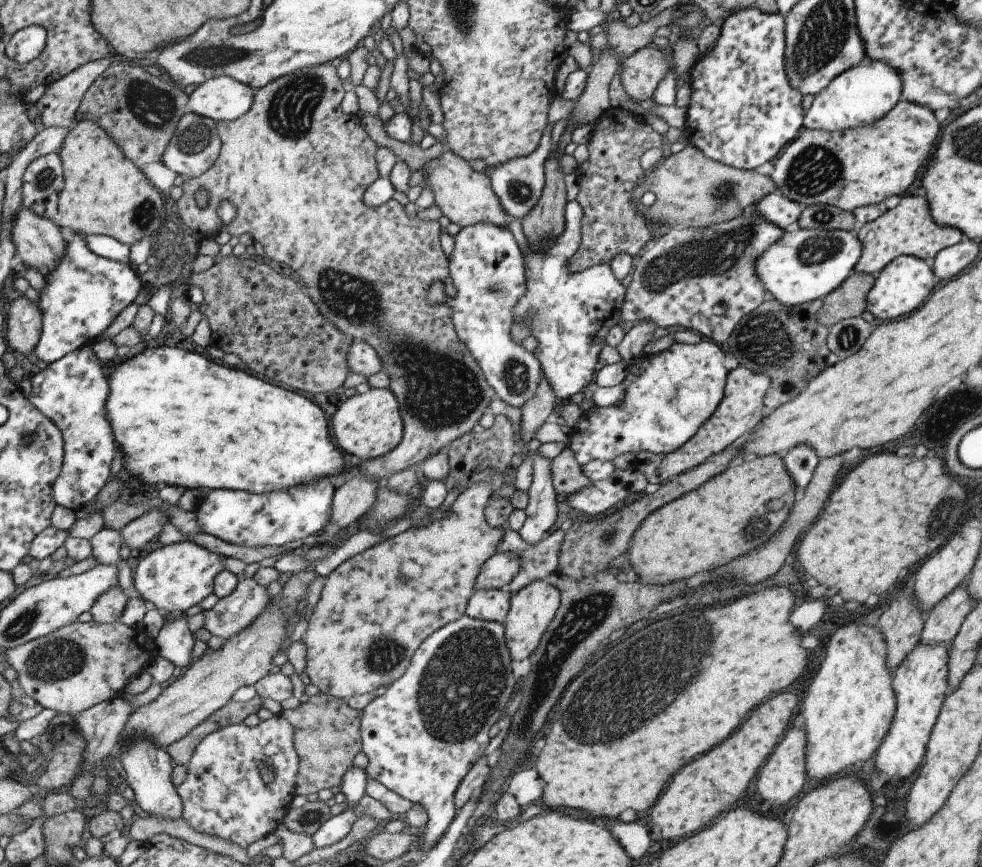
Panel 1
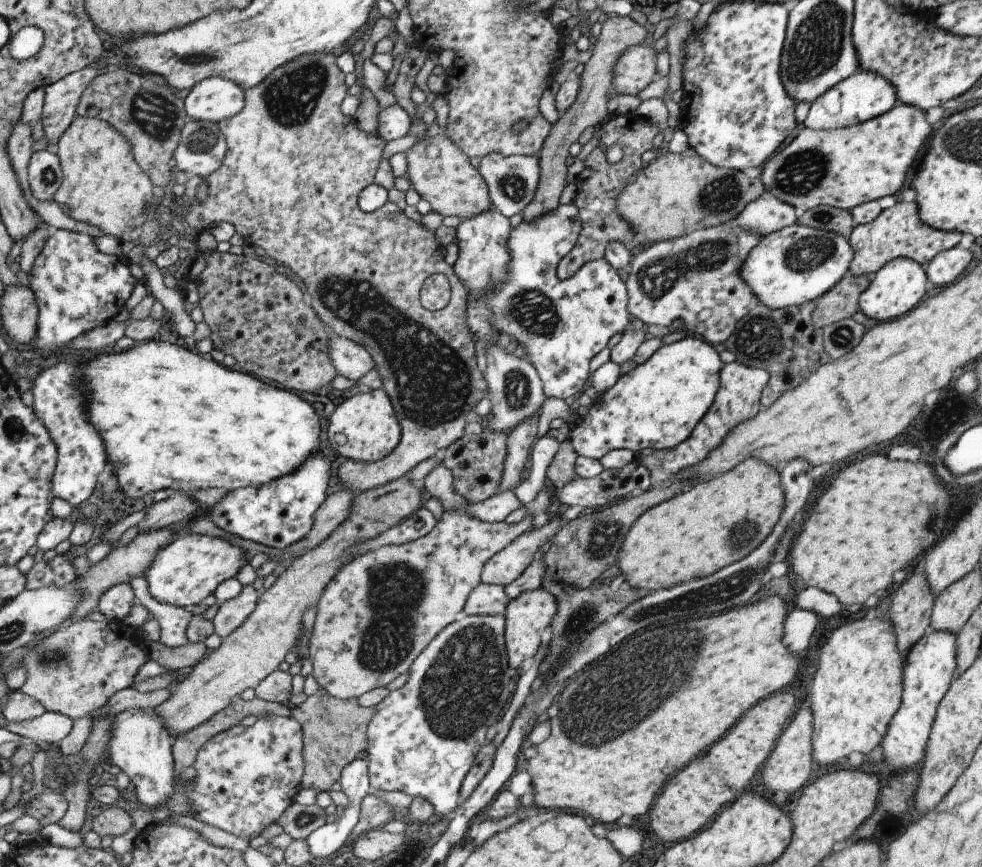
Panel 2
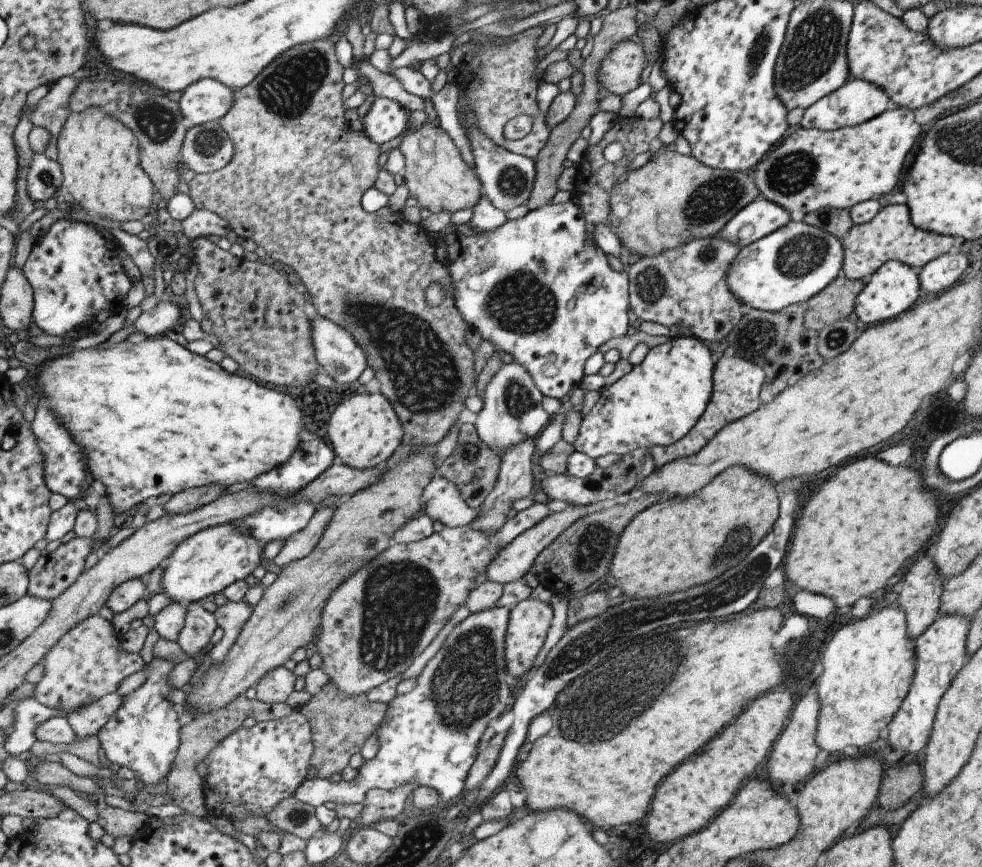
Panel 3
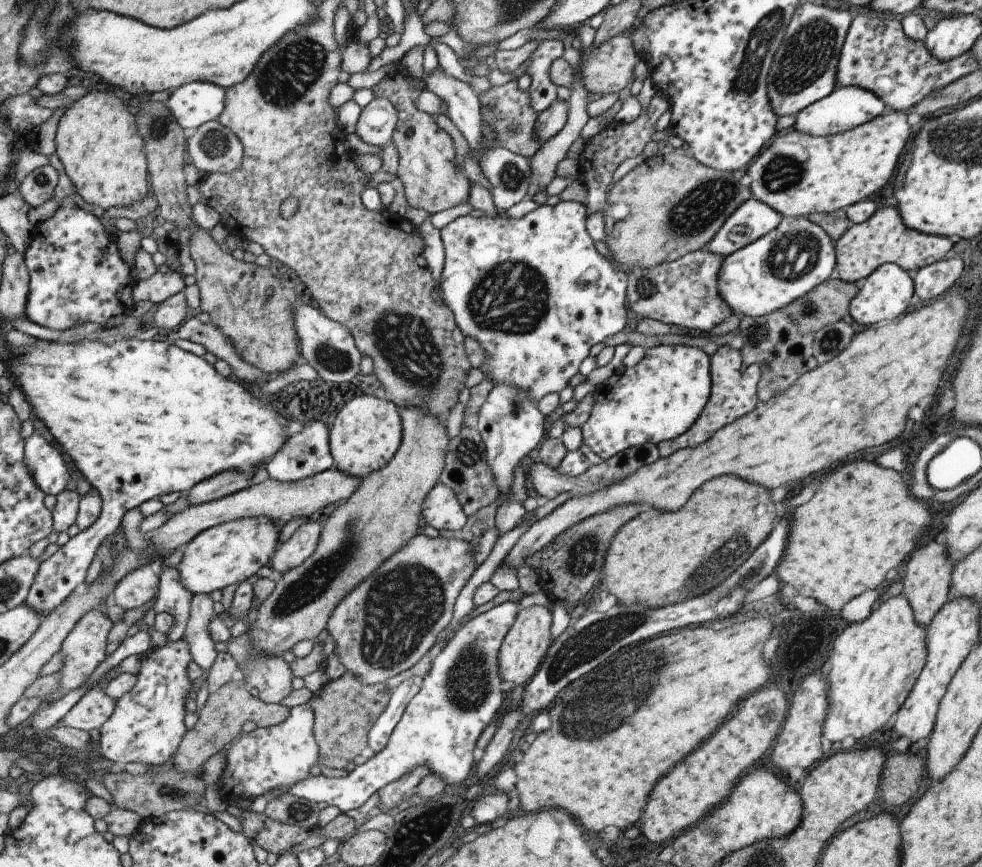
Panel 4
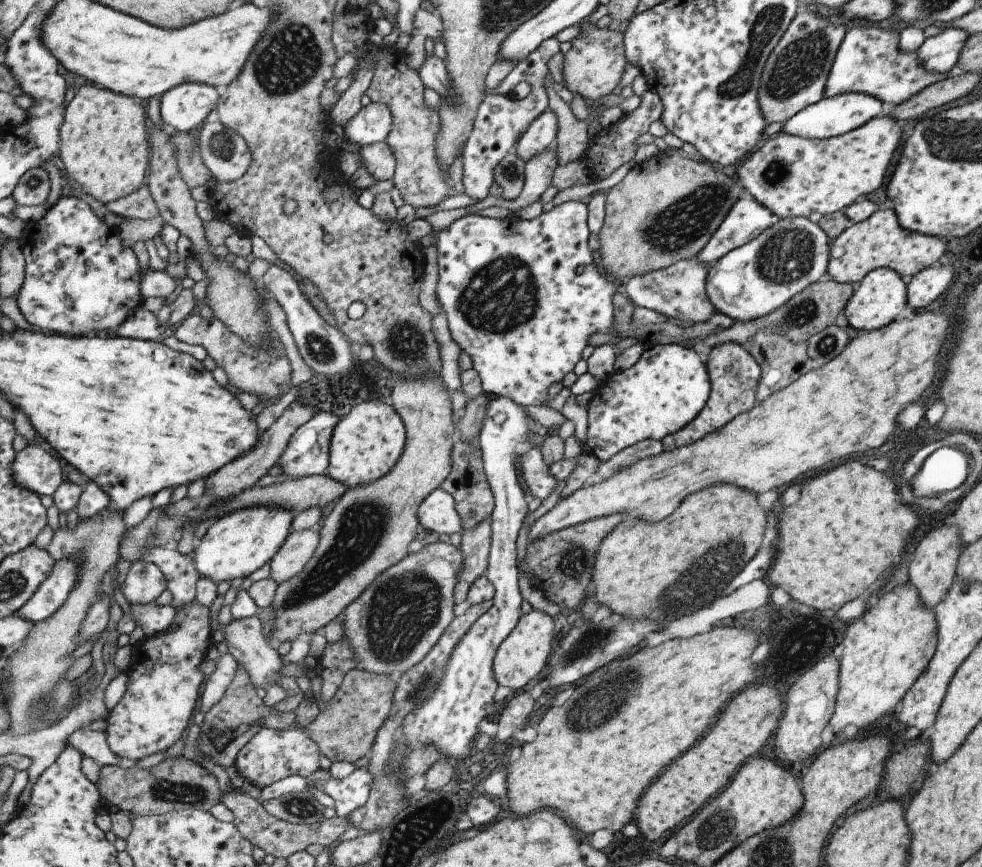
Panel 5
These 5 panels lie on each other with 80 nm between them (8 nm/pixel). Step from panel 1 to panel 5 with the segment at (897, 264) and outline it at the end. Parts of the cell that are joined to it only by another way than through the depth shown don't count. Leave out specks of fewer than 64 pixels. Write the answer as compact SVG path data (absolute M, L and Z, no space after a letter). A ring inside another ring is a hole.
M883 267L869 271L855 285L855 289L843 309L847 326L856 330L858 334L883 328L889 322L910 315L911 312L906 306L906 284L896 272Z

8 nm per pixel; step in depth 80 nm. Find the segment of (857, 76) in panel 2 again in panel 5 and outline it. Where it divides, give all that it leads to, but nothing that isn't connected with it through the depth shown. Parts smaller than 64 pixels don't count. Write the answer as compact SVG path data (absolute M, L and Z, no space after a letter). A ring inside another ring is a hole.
M845 93L832 97L821 98L815 104L810 104L786 120L779 133L785 133L806 139L826 139L845 134L868 120L879 116L881 101L863 93Z

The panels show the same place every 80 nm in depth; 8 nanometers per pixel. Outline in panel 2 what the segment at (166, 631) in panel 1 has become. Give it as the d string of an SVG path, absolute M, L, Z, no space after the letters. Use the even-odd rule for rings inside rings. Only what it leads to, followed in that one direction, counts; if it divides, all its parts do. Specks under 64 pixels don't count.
M143 575L136 576L127 582L133 585L136 600L153 614L154 622L159 635L158 641L165 646L183 646L186 639L186 626L192 615L187 608L178 607L169 603L160 603L150 591L150 584Z

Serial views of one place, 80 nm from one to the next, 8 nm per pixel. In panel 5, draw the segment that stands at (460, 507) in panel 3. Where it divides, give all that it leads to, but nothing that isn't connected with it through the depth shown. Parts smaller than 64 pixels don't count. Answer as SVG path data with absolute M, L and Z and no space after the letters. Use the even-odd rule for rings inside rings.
M440 486L432 490L419 504L416 512L418 526L439 534L461 531L461 521L453 497Z

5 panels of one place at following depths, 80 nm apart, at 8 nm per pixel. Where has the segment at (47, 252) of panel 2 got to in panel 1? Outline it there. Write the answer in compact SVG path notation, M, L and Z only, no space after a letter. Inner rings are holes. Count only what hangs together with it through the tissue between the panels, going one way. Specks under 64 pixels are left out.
M73 231L65 233L65 238L66 253L50 273L43 275L45 284L38 298L43 328L34 352L49 363L99 338L115 318L135 302L141 289L146 289L133 265L95 254L86 238Z

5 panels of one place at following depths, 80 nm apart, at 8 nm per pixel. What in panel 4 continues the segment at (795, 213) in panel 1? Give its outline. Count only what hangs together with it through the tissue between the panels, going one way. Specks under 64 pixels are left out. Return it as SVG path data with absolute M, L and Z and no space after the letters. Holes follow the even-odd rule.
M751 196L725 219L705 250L722 257L731 254L773 230L780 218L770 206Z

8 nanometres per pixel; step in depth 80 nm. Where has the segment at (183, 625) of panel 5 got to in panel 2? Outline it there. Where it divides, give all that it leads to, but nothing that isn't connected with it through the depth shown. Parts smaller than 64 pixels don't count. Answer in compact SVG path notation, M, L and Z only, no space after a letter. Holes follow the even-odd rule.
M135 709L134 711L123 711L114 716L111 738L108 744L108 758L111 762L119 765L129 776L135 786L137 798L148 806L167 807L170 802L170 794L174 793L174 758L171 758L171 733L164 725L163 719L156 713L155 709Z

